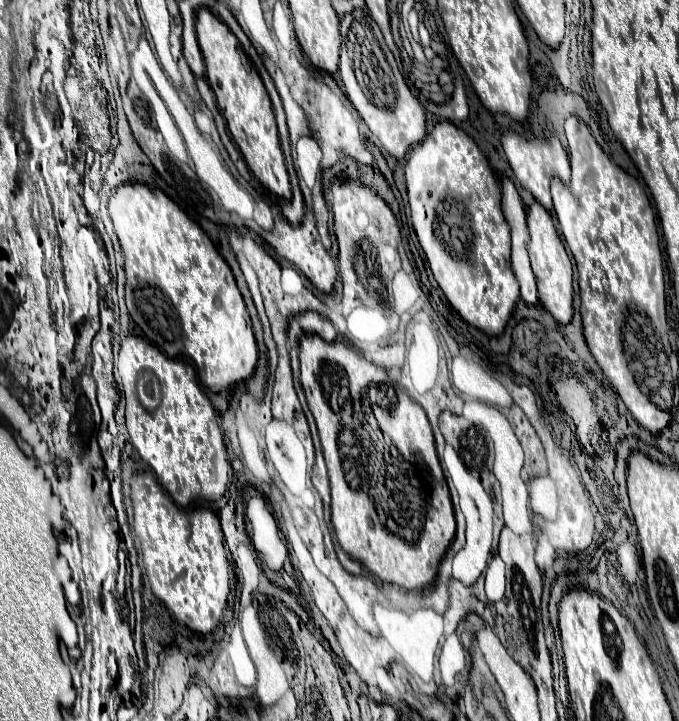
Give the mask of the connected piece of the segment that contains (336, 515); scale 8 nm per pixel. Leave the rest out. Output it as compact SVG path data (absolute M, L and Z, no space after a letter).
M405 390L397 392L397 404L381 410L375 414L379 428L383 434L391 438L399 454L413 466L413 478L415 486L419 490L419 496L423 496L423 502L427 502L427 522L425 532L417 540L417 548L403 538L393 536L387 532L379 522L375 524L375 506L369 500L367 494L359 494L351 490L345 482L345 474L341 468L341 456L337 450L337 434L339 434L339 418L333 416L327 420L327 416L317 414L315 420L319 420L319 438L323 446L325 464L329 470L329 484L331 484L331 522L335 528L335 536L341 544L341 548L357 562L361 562L369 572L373 572L381 582L397 584L405 590L421 590L423 586L431 584L437 576L437 566L447 552L453 536L455 536L455 516L453 516L453 504L449 496L449 488L445 482L445 476L439 466L439 458L435 452L435 440L429 426L429 420L425 418L425 410L413 402Z

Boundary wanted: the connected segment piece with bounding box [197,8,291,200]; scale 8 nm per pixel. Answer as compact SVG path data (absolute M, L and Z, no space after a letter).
M201 8L197 12L197 40L199 40L199 48L203 52L203 58L205 58L209 86L215 92L217 106L219 106L221 114L225 116L227 128L231 132L237 148L241 150L249 170L267 190L289 200L291 184L289 184L285 158L283 158L281 144L279 144L275 114L273 114L269 94L267 94L259 74L255 70L245 70L241 56L239 56L237 38L207 8Z

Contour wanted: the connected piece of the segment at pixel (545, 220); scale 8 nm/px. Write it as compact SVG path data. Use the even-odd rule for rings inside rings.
M533 202L527 212L527 226L531 234L529 242L529 258L531 266L537 278L537 290L539 290L539 304L555 318L557 324L569 324L573 316L573 266L571 260L563 248L563 242L553 226L553 220L549 212Z

